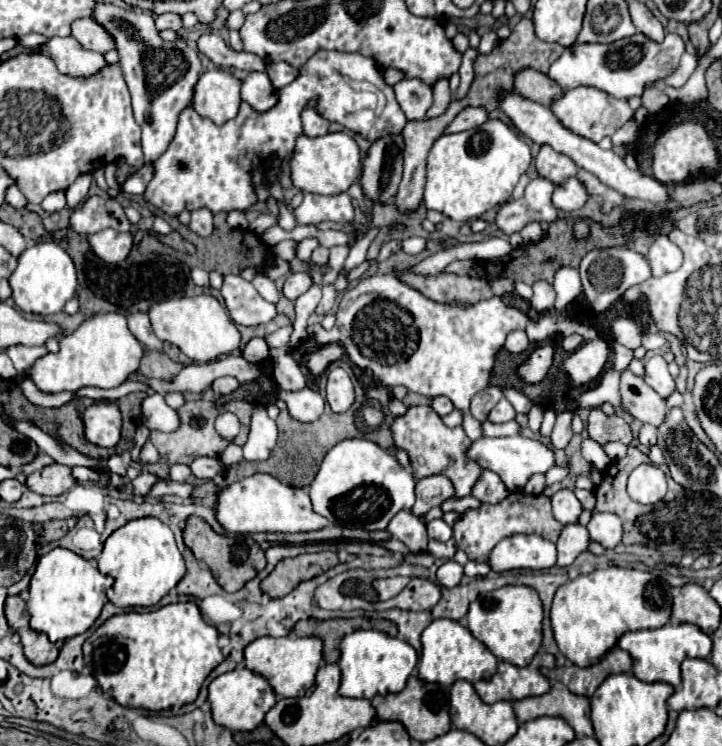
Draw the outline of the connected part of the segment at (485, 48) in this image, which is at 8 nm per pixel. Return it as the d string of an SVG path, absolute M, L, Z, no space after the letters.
M488 30L488 32L486 32L486 34L482 34L482 38L480 38L478 52L480 52L480 54L488 54L488 52L496 46L496 42L498 42L496 32L494 32L494 30Z

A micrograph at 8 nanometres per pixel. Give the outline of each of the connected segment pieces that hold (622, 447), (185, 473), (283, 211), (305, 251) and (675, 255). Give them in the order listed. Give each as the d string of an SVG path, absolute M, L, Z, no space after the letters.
M608 442L604 444L604 452L612 458L612 460L620 460L624 454L626 454L626 444L620 444L620 442Z
M174 464L174 466L170 466L170 472L168 472L166 480L170 480L170 482L184 482L188 476L190 476L190 468L188 466Z
M277 201L277 205L280 212L280 220L278 220L278 226L280 226L282 230L292 230L292 228L296 226L296 218L294 218L292 210L287 208L282 201Z
M304 238L304 240L300 240L298 244L296 244L296 258L298 260L310 260L310 256L312 256L312 252L316 250L320 246L320 242L318 242L318 238Z
M659 236L649 248L648 260L653 276L674 272L683 262L682 251L667 236Z

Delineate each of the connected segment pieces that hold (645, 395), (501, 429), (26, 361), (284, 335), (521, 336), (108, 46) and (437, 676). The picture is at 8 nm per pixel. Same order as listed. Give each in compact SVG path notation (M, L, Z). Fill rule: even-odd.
M624 370L620 374L620 398L628 414L640 422L660 426L666 418L668 408L664 406L664 398L660 398L656 390L652 390L644 382L644 378L636 376L630 370Z
M516 420L504 422L504 424L484 422L482 428L484 428L484 436L514 436L514 434L520 434L520 424Z
M10 346L6 350L6 354L14 362L14 368L18 372L24 372L28 366L32 366L32 362L36 362L38 358L48 354L48 350L44 346Z
M284 326L284 328L278 328L276 332L268 334L268 336L266 336L268 346L270 346L270 348L286 346L286 344L288 344L288 338L290 338L290 332L292 332L292 326Z
M512 330L506 338L506 344L504 348L512 354L520 354L528 348L528 338L526 338L526 332L524 330Z
M80 18L72 24L72 36L86 48L100 54L116 50L116 42L112 42L112 34L104 30L94 18Z
M434 620L424 632L422 632L422 654L418 664L418 676L426 682L436 682L450 686L456 680L468 680L478 682L484 678L492 678L496 674L498 660L496 656L478 640L472 636L472 632L462 626L456 620Z

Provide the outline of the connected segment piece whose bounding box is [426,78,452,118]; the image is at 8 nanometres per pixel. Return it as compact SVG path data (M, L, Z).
M438 78L438 82L434 84L434 104L428 110L426 118L440 116L448 108L450 100L452 100L452 90L450 90L450 84L448 84L448 78Z

